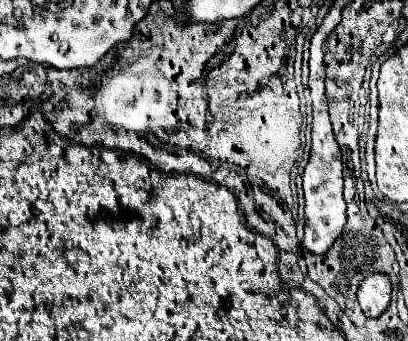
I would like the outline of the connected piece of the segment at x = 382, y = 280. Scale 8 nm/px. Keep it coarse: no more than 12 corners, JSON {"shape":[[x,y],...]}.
{"shape":[[370,274],[358,288],[362,312],[378,318],[390,304],[390,278]]}

